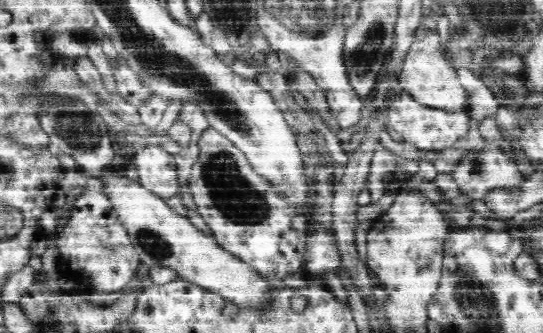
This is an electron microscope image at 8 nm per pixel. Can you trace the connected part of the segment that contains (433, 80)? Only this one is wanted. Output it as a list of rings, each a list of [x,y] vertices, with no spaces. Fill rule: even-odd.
[[[423,37],[419,40],[413,40],[410,46],[411,49],[409,48],[405,52],[400,65],[399,81],[397,83],[400,91],[413,95],[415,100],[422,105],[433,105],[435,108],[445,110],[463,110],[461,105],[465,105],[463,103],[465,89],[461,87],[456,70],[451,69],[445,63],[443,56],[437,53],[439,51],[437,41],[433,37],[431,39]]]

